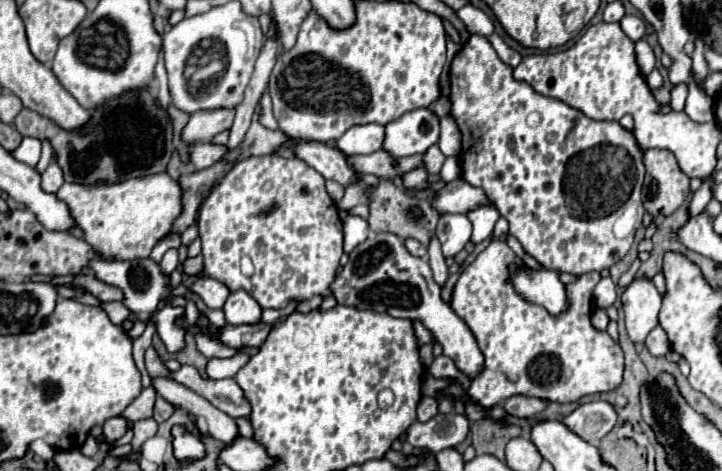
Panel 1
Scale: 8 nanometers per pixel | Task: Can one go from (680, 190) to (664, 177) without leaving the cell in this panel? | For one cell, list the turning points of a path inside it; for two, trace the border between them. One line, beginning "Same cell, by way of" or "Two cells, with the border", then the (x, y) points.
Same cell, by way of (672, 183)

